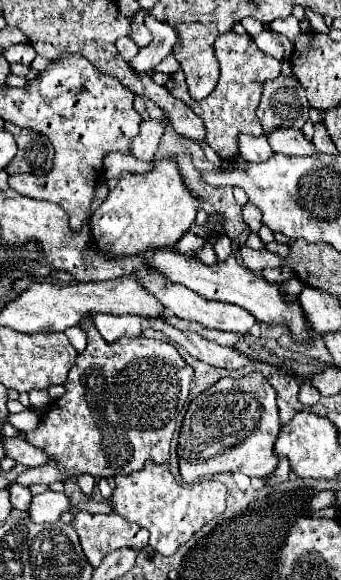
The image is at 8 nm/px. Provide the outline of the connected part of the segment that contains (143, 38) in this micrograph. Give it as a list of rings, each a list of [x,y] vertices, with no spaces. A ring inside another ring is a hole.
[[[142,24],[142,26],[136,26],[136,28],[130,32],[130,36],[132,36],[132,40],[134,40],[140,48],[152,42],[152,34],[150,34],[150,30],[148,30],[144,24]]]

